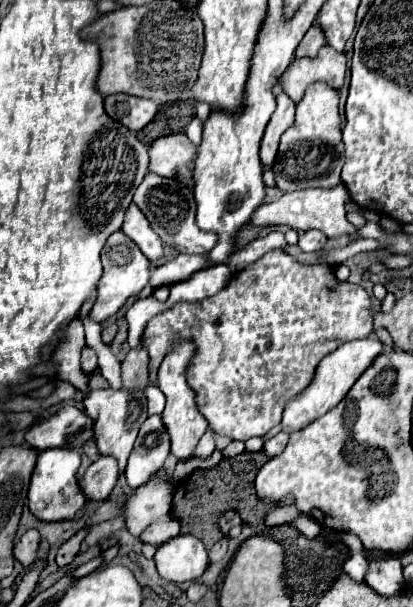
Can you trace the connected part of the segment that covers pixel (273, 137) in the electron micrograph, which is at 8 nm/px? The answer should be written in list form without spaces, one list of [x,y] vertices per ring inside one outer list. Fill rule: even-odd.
[[[286,94],[276,96],[276,112],[272,114],[272,118],[266,126],[262,146],[260,146],[260,158],[262,158],[264,168],[272,168],[272,164],[276,160],[280,136],[294,122],[294,110],[296,110],[296,104]]]

